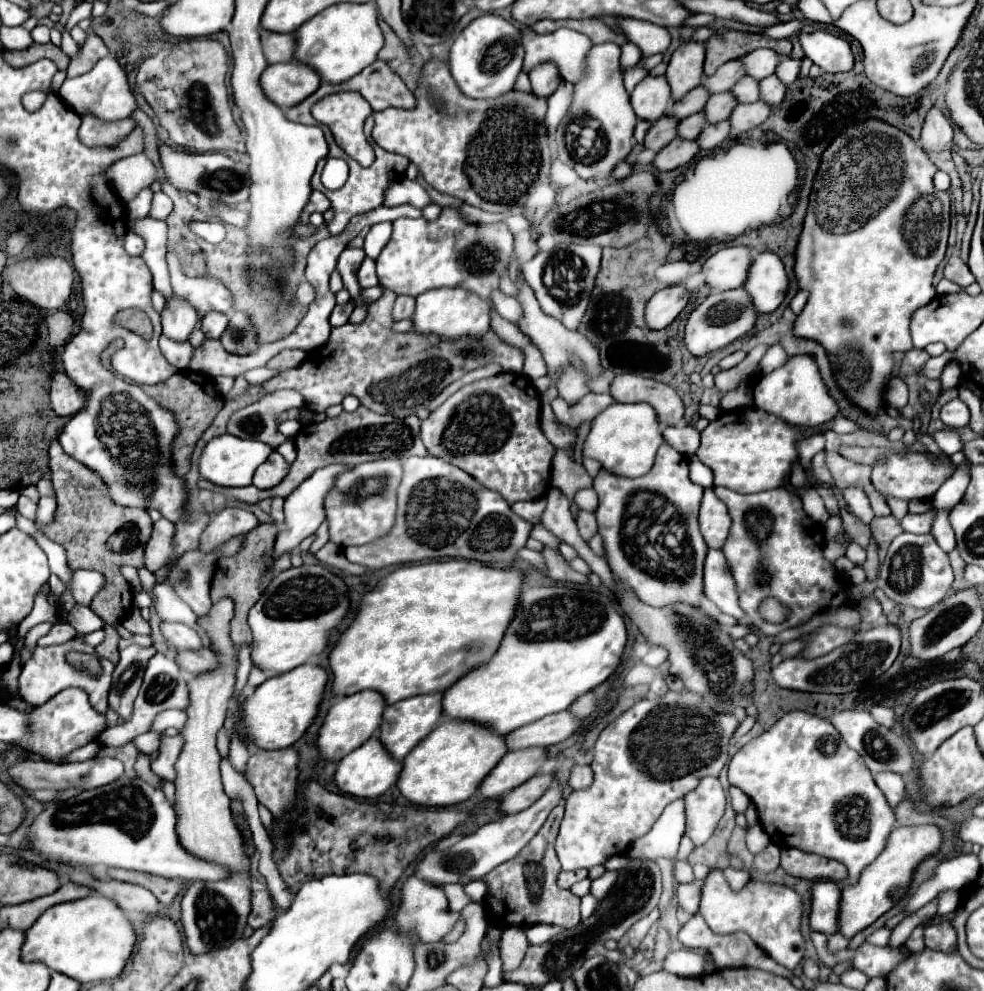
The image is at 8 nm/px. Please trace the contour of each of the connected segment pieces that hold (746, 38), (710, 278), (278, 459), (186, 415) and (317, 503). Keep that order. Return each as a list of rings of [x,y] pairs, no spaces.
[[[713,27],[713,37],[705,41],[705,75],[713,75],[717,67],[731,59],[739,59],[759,47],[769,47],[781,55],[789,55],[789,39],[769,39],[761,33],[743,33],[725,27]]]
[[[725,247],[713,253],[705,265],[703,275],[711,289],[727,291],[745,285],[747,271],[753,263],[753,253],[749,247]]]
[[[275,451],[273,457],[269,457],[257,471],[253,477],[253,485],[257,485],[257,489],[271,489],[277,483],[283,481],[283,477],[289,473],[289,463]]]
[[[175,373],[165,383],[143,385],[143,391],[147,395],[153,395],[163,407],[169,407],[175,413],[177,423],[181,425],[181,433],[179,433],[179,437],[175,441],[175,447],[173,447],[173,465],[175,465],[175,475],[183,477],[189,471],[191,455],[193,455],[193,449],[195,449],[197,441],[201,439],[205,429],[211,425],[215,415],[221,411],[223,397],[215,391],[213,377],[209,377],[205,373]]]
[[[327,465],[323,469],[319,469],[317,473],[313,473],[309,479],[305,479],[305,483],[301,483],[301,487],[297,487],[287,499],[285,499],[285,523],[281,525],[281,531],[277,535],[277,541],[275,541],[275,559],[281,555],[281,553],[287,553],[287,551],[293,551],[305,537],[313,535],[319,525],[325,521],[325,497],[329,495],[329,491],[333,489],[333,483],[335,479],[349,471],[351,467],[349,465]]]

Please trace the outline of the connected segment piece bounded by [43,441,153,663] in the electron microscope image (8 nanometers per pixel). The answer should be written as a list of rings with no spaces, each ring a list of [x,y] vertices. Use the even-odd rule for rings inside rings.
[[[57,441],[51,443],[49,457],[51,457],[51,461],[49,461],[51,483],[57,493],[57,511],[55,511],[55,521],[49,527],[43,527],[43,533],[49,535],[55,543],[65,545],[69,567],[73,571],[95,569],[105,575],[107,585],[99,593],[99,601],[91,603],[91,609],[101,619],[105,619],[109,623],[105,627],[105,633],[107,633],[105,641],[101,645],[97,645],[97,655],[103,659],[109,659],[111,663],[117,663],[117,659],[119,659],[117,643],[121,637],[113,625],[121,623],[121,619],[129,611],[129,605],[133,599],[133,591],[131,591],[129,583],[125,581],[125,577],[121,575],[121,567],[123,565],[131,565],[135,569],[145,567],[143,553],[145,553],[145,545],[151,537],[153,521],[145,509],[127,509],[127,507],[117,507],[115,503],[109,503],[109,495],[105,495],[101,479],[97,479],[97,475],[93,475],[93,471],[89,471],[85,465],[69,459],[69,455],[65,455],[63,447]],[[123,527],[127,527],[127,551],[125,551],[125,547],[113,549],[109,545],[109,539],[115,533],[119,533],[119,529],[123,529]]]

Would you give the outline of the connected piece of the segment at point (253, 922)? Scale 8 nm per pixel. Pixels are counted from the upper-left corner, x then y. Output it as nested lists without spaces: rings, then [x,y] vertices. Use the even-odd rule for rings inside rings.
[[[251,891],[251,913],[249,913],[249,925],[253,929],[263,927],[275,917],[275,909],[271,905],[267,891]]]

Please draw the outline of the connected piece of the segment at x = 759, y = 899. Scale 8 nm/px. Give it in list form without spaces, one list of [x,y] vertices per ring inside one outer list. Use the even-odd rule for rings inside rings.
[[[715,869],[709,873],[703,885],[699,915],[705,919],[713,933],[745,931],[759,949],[763,949],[773,961],[791,971],[801,963],[805,955],[805,939],[801,935],[803,901],[791,887],[751,879],[743,889],[733,891],[725,881],[723,871]]]

